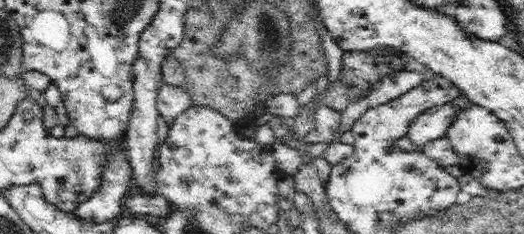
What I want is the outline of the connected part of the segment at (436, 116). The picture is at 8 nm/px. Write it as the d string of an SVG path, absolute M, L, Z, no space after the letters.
M460 94L448 104L438 104L434 108L428 108L420 113L411 123L407 132L407 137L415 144L416 150L422 150L424 144L447 136L453 120L460 109L467 106L469 100Z

